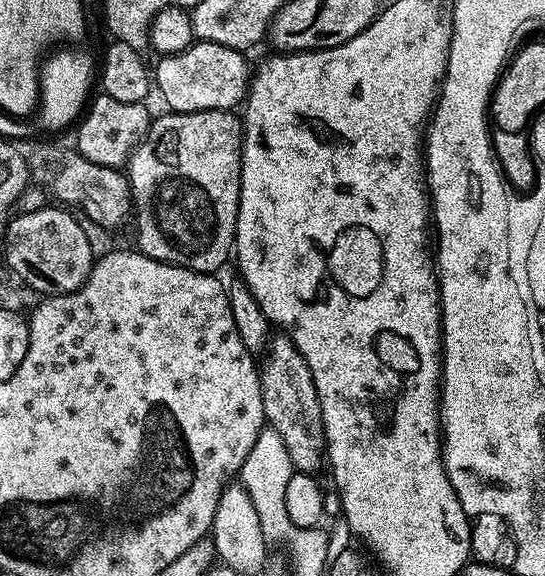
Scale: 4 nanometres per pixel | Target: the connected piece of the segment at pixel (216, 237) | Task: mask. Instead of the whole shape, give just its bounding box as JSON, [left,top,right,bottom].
[128,109,243,274]

